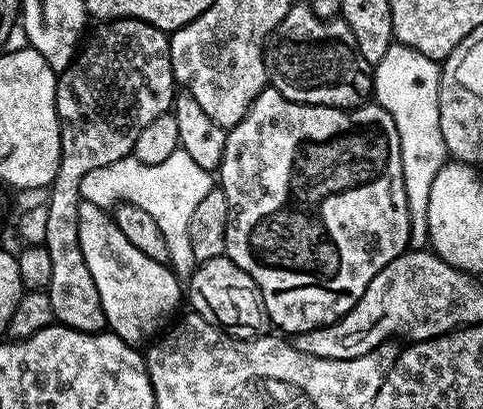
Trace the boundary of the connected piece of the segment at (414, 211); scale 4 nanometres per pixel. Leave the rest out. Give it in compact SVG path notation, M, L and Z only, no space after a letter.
M394 43L379 59L373 69L373 97L384 107L391 119L395 119L395 131L399 131L399 155L403 159L403 187L407 187L411 231L409 244L414 249L426 248L429 239L427 227L427 203L431 195L431 183L445 165L447 154L443 143L443 131L439 127L439 83L441 65L427 55L406 45Z

